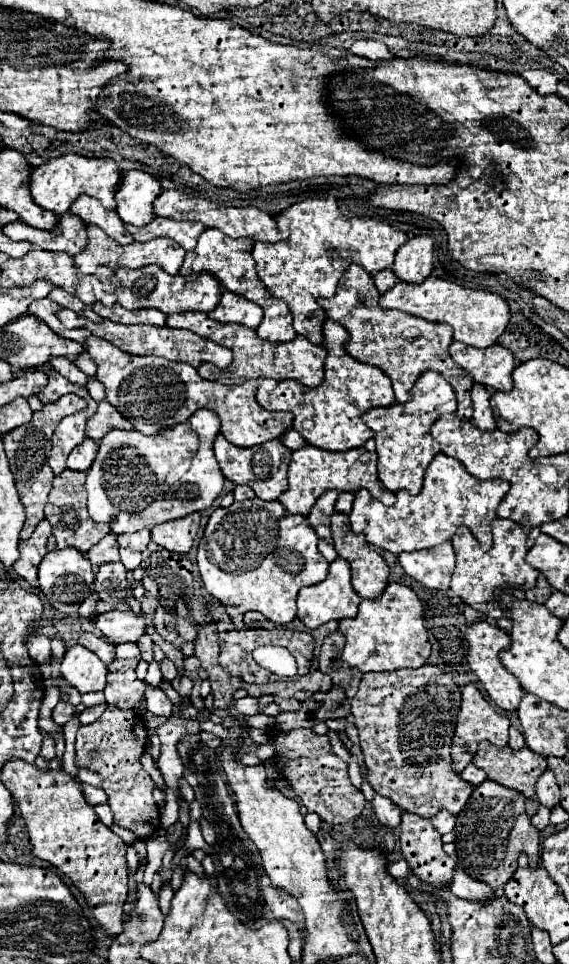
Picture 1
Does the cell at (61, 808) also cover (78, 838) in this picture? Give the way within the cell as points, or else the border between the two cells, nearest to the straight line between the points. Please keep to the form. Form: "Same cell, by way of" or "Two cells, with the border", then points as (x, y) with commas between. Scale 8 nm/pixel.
Same cell, by way of (65, 824)

